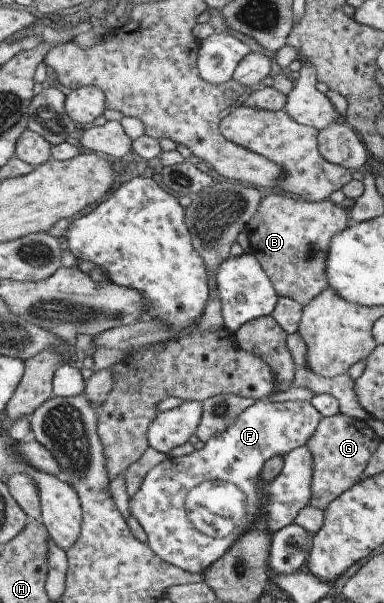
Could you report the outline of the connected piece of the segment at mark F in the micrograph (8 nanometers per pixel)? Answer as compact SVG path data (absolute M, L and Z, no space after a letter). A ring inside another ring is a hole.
M256 400L252 406L243 410L236 420L225 430L211 436L202 449L191 452L184 456L168 455L162 462L156 463L139 482L135 493L129 496L127 508L129 514L136 518L144 534L146 534L147 545L150 550L159 556L164 562L181 568L187 573L204 572L217 561L245 532L244 526L232 531L228 536L221 539L213 539L192 528L185 515L182 506L182 499L193 486L202 481L228 481L235 484L247 495L248 519L250 525L253 521L263 519L267 532L273 535L277 530L293 522L298 511L309 502L311 495L311 474L313 471L313 460L305 447L305 442L314 434L315 426L318 426L320 414L318 410L310 404L310 401L283 401L269 402ZM280 455L283 463L280 472L263 487L259 485L259 473L262 465L270 457Z

